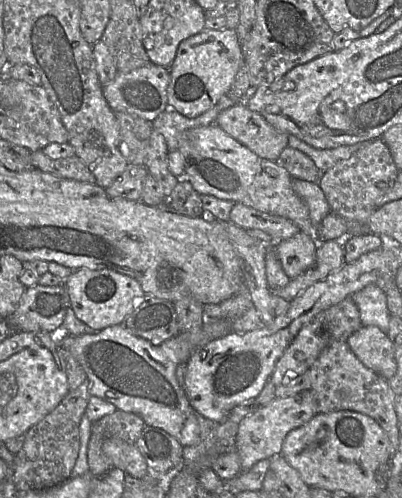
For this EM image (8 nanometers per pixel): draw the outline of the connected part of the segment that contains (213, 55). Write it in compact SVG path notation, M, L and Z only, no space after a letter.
M205 29L182 41L170 71L168 104L188 118L196 118L213 108L230 91L243 64L242 45L235 29Z

